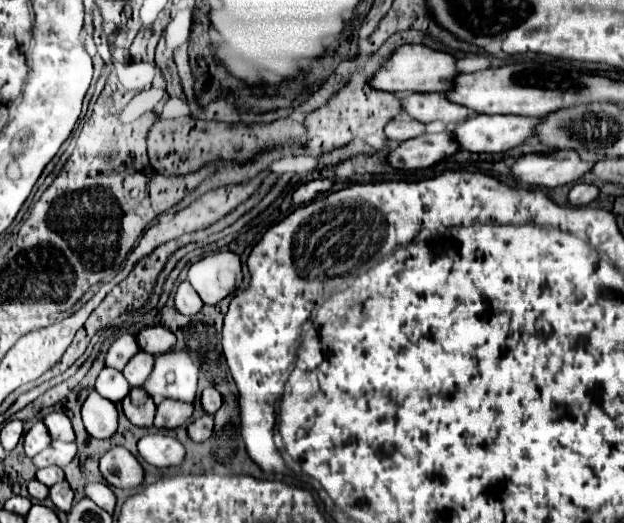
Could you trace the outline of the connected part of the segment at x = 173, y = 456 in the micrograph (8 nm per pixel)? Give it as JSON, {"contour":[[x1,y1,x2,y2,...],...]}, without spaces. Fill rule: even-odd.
{"contour":[[147,434,147,436,143,436,139,440,139,454,151,466,165,468,165,466,179,466,183,456,185,456,185,448,173,436,167,436,167,434]]}

